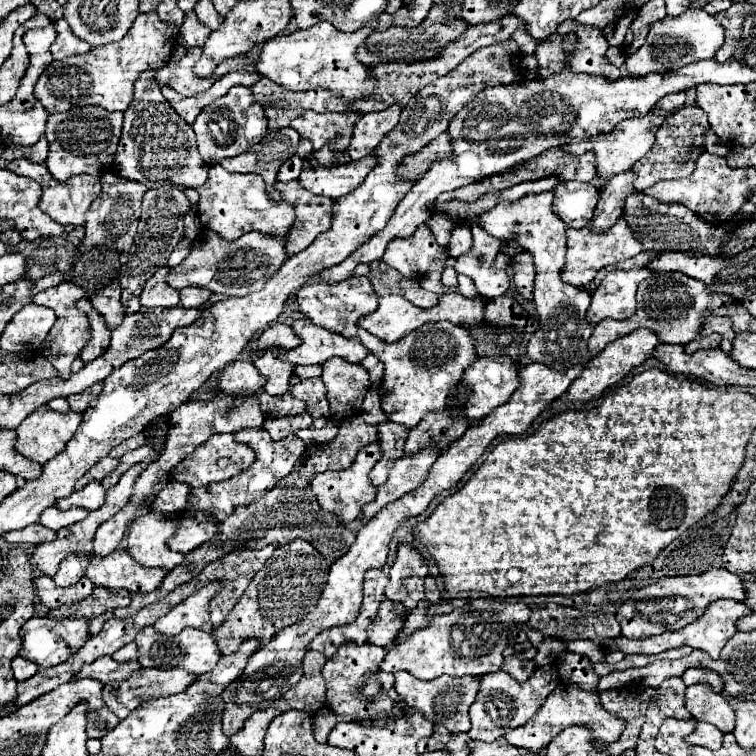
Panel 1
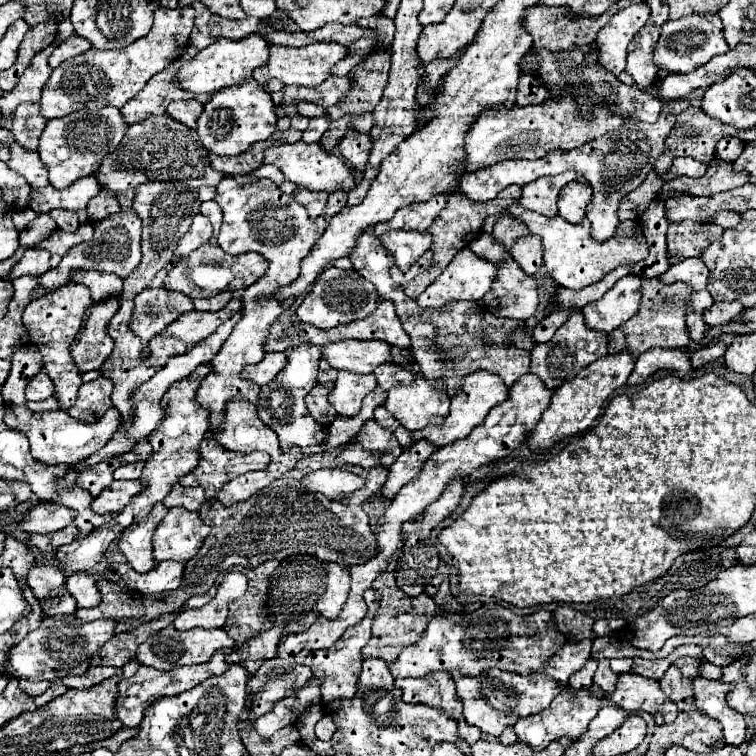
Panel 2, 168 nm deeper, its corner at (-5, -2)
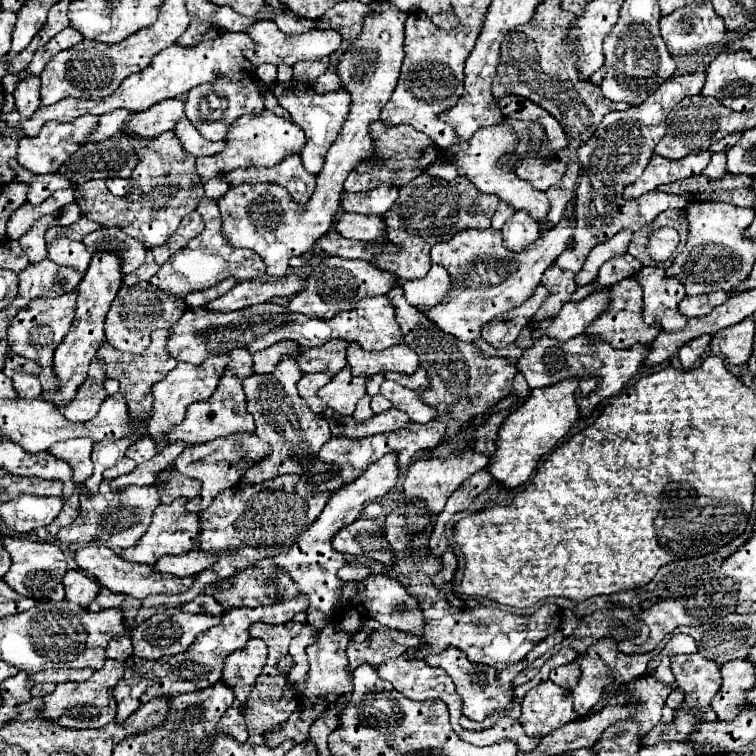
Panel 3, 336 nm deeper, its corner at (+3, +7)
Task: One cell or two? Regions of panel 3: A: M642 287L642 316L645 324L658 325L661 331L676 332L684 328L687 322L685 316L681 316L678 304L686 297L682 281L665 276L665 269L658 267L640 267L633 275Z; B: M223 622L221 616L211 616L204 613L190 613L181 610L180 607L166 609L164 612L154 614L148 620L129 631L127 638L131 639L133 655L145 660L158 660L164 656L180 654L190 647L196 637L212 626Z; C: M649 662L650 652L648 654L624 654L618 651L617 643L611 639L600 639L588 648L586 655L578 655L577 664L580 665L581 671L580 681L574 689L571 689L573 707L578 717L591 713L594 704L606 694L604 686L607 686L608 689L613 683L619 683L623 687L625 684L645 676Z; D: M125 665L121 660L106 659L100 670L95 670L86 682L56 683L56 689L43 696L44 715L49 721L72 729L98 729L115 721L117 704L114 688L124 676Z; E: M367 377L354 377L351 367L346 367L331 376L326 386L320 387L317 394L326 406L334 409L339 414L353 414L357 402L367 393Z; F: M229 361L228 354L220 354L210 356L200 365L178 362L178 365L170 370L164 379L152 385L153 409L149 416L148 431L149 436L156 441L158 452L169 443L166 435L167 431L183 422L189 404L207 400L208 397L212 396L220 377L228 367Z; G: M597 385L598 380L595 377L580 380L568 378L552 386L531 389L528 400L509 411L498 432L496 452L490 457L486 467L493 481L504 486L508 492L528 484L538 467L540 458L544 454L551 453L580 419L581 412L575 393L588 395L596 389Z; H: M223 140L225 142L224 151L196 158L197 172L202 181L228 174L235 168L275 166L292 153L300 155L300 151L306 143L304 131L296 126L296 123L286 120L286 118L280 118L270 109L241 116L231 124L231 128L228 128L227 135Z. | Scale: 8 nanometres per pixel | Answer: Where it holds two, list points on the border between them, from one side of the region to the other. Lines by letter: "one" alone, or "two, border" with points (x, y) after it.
A: one
B: one
C: one
D: one
E: one
F: one
G: one
H: one

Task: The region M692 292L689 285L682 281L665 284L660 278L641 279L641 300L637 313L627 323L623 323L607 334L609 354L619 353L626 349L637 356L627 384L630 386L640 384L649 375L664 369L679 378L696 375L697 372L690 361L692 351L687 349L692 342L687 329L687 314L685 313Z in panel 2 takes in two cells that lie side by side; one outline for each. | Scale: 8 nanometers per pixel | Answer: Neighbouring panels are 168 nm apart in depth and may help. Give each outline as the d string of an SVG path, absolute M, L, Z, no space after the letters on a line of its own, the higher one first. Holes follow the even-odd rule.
M642 278L641 300L637 313L627 323L607 334L609 354L626 349L638 356L653 348L687 348L692 342L687 329L685 310L692 292L689 285L682 281L665 284L660 278Z
M653 348L637 356L632 374L627 384L634 386L644 382L649 375L660 370L671 372L674 376L684 378L695 376L696 370L690 361L691 350L687 348Z

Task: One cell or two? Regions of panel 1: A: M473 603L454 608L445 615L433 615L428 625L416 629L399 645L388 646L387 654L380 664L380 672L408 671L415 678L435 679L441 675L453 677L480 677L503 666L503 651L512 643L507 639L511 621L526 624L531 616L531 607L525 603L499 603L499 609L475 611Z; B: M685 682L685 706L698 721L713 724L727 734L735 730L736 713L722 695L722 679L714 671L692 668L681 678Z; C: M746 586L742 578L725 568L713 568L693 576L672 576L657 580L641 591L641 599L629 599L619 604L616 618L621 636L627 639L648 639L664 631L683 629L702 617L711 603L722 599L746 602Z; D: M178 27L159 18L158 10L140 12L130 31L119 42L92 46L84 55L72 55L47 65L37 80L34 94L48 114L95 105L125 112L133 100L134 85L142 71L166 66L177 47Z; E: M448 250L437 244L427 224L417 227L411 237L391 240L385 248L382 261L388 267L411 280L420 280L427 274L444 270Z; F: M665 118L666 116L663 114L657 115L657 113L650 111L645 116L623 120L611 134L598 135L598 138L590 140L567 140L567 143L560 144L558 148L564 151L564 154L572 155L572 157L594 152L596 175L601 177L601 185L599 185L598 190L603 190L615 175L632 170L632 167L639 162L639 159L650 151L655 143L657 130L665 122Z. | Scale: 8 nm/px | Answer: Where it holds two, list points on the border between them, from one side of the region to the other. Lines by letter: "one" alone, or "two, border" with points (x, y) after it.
A: one
B: two, border (686, 686), (700, 680), (705, 680), (720, 692)
C: one
D: one
E: one
F: one

